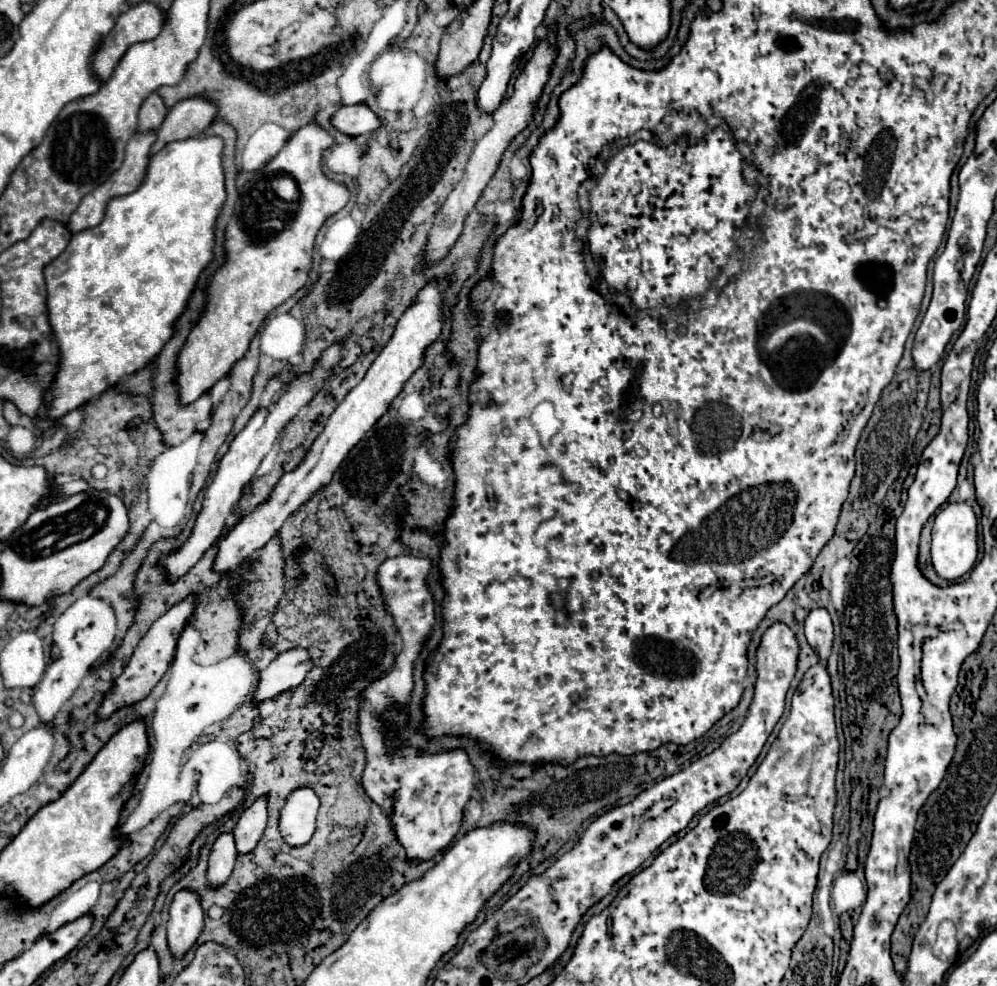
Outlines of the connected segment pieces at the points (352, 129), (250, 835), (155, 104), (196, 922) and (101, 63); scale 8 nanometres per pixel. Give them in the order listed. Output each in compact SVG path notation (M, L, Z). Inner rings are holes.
M350 105L342 107L334 117L332 123L338 131L358 137L358 135L368 135L380 129L380 117L368 107L368 105Z
M256 799L256 803L242 813L234 829L234 843L238 855L250 853L258 845L264 829L266 829L266 803L264 799Z
M158 93L148 95L148 99L142 103L140 107L140 115L138 115L138 131L140 133L148 133L154 131L162 125L162 121L166 119L168 109L162 101L162 97Z
M180 891L170 907L168 947L174 959L182 959L194 945L204 927L204 911L194 891Z
M140 3L134 7L128 7L118 19L114 29L104 37L100 49L94 55L94 67L96 75L100 79L110 79L116 63L122 59L122 55L128 51L130 45L154 39L162 31L162 19L158 5L154 3Z

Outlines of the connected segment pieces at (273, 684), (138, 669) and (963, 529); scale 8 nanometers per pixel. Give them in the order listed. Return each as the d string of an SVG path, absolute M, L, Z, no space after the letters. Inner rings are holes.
M296 647L280 653L266 669L260 671L260 683L256 687L256 701L266 701L282 691L298 687L308 671L312 669L312 659L308 649Z
M184 599L184 603L178 603L168 613L164 613L158 621L154 621L154 625L148 629L148 633L140 639L130 663L126 665L122 675L116 679L112 691L108 691L108 695L104 695L104 707L100 707L100 711L104 711L104 715L112 715L112 711L116 711L116 707L124 707L124 703L136 703L136 701L144 699L156 687L156 683L166 673L166 669L174 657L178 637L180 637L182 629L186 627L186 621L192 615L192 609L194 609L192 599Z
M948 503L938 511L934 529L932 529L932 565L936 573L948 581L956 581L966 575L978 555L978 519L970 505L966 503Z

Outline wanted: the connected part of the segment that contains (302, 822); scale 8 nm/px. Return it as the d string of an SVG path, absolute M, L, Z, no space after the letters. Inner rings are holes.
M300 787L292 791L284 811L280 813L280 833L290 847L306 845L316 829L320 799L310 787Z

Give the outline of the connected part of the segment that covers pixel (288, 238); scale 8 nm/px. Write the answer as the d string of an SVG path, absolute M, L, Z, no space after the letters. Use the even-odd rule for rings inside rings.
M310 121L308 125L292 133L292 137L282 147L282 151L242 187L240 201L234 209L234 217L226 229L224 247L228 253L228 261L212 277L210 287L208 287L208 309L204 311L196 327L190 331L188 343L184 345L184 355L180 355L180 391L184 391L184 403L192 403L192 399L198 399L218 379L228 375L234 363L238 363L248 351L248 345L254 339L266 315L272 309L276 309L280 303L290 299L308 281L316 233L320 231L324 221L332 217L334 213L338 213L340 209L344 209L344 205L350 199L350 189L346 185L324 175L322 155L332 145L334 145L334 137L316 121ZM276 175L290 175L294 181L302 181L300 199L296 203L288 203L272 191L270 181Z

